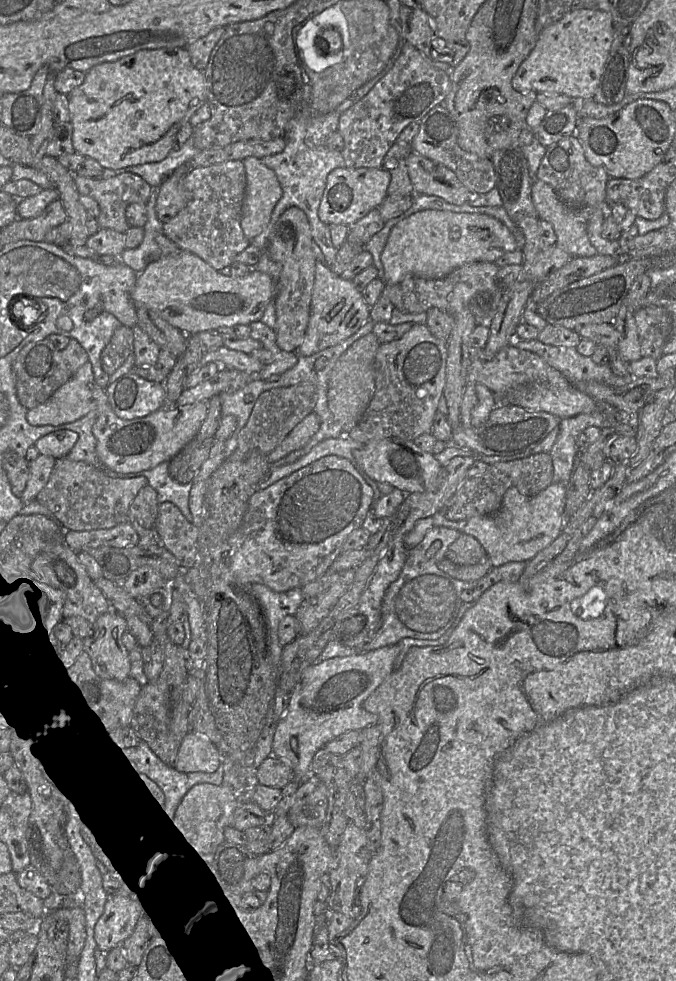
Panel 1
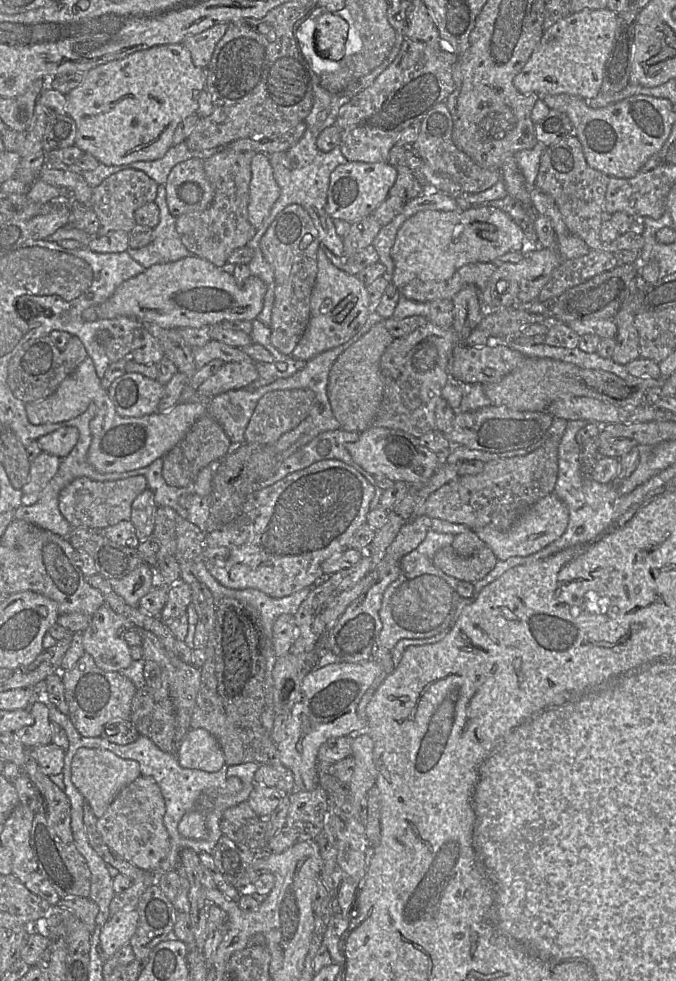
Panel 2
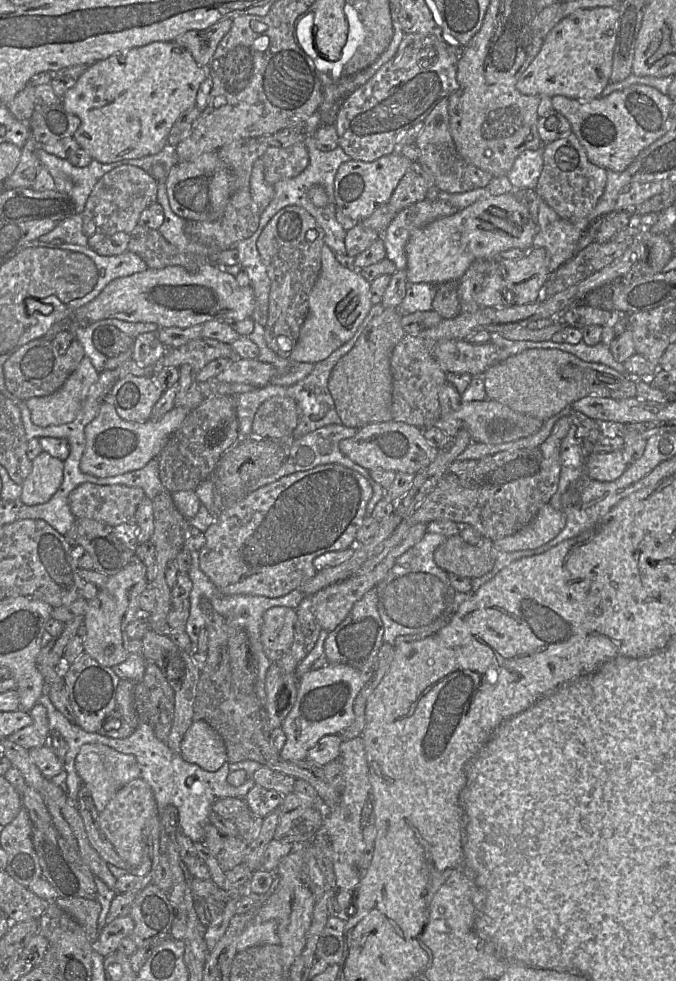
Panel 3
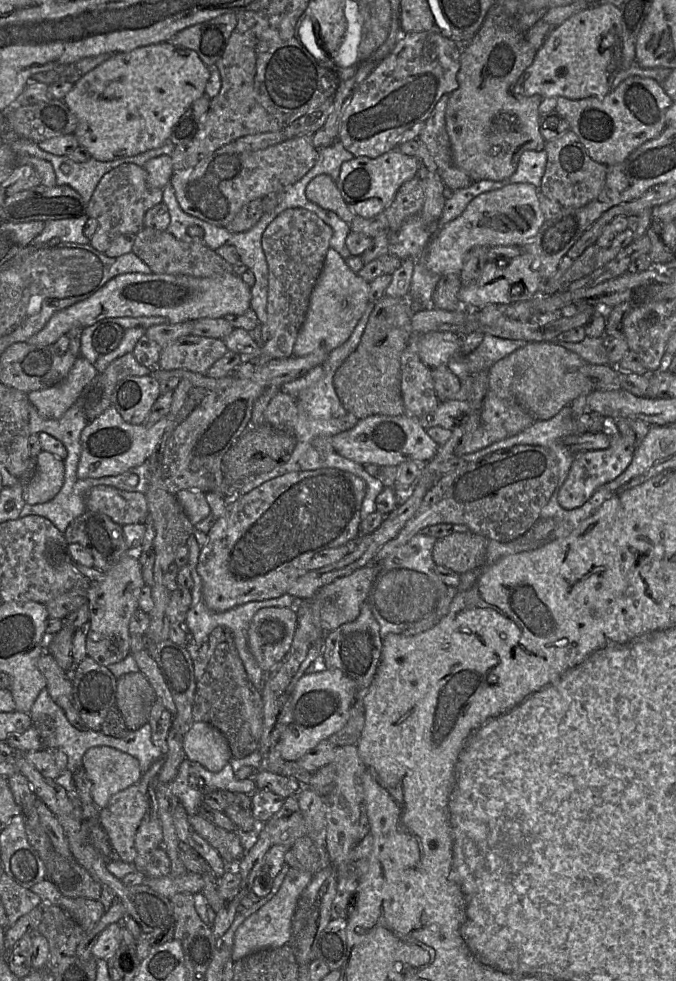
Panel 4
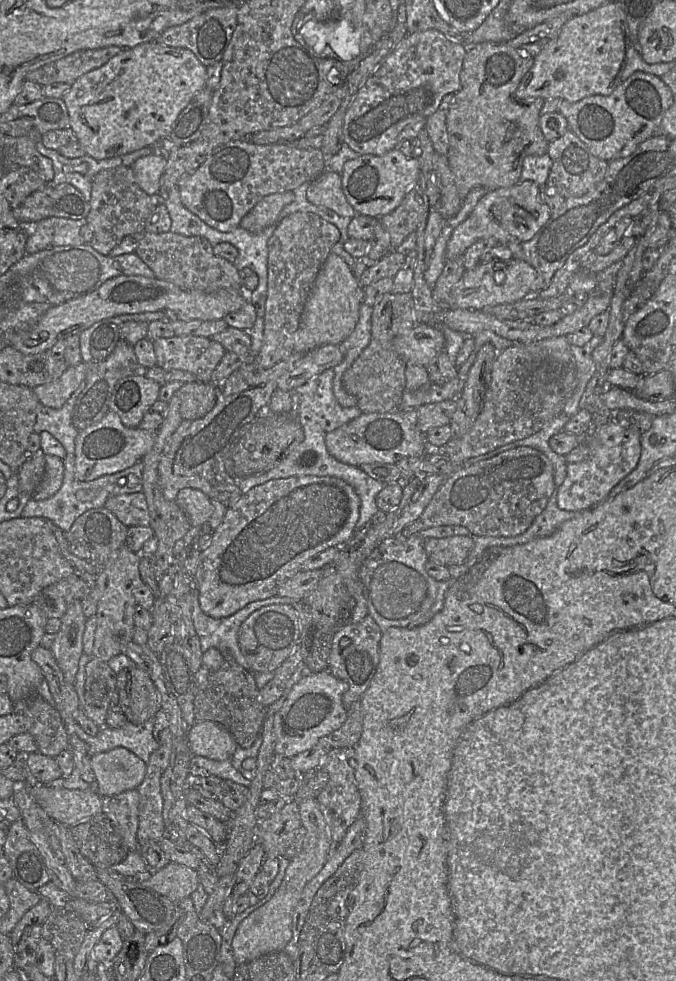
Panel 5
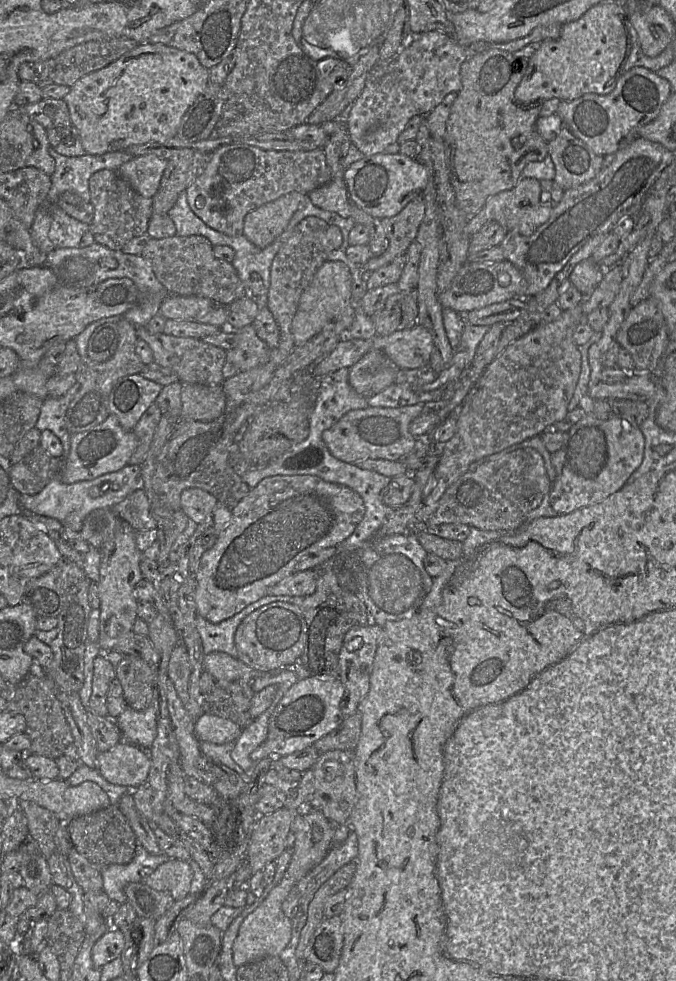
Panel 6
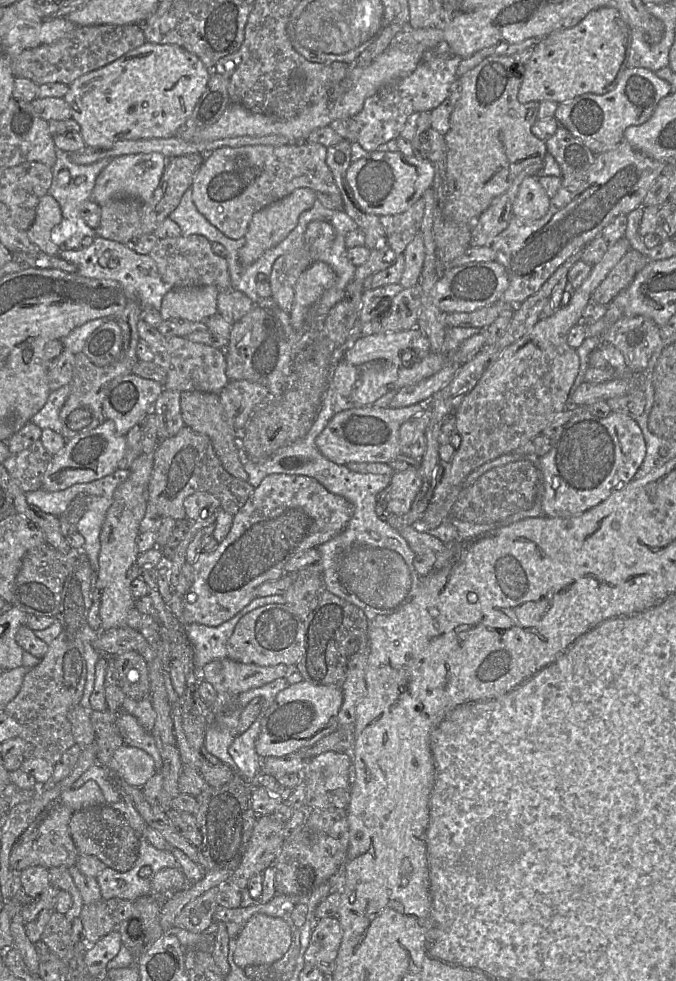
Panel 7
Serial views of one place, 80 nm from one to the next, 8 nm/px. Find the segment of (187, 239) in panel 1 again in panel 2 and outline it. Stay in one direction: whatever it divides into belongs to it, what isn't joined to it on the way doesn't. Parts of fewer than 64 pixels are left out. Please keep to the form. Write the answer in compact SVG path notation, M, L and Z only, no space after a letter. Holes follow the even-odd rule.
M227 148L219 149L215 152L197 153L204 154L204 171L209 179L214 197L212 203L202 211L190 212L182 214L176 218L176 230L180 235L184 246L196 256L204 258L217 267L222 267L227 263L228 256L238 248L242 248L255 236L257 228L255 228L248 220L248 203L250 195L251 181L251 161L255 156L254 151L236 152Z

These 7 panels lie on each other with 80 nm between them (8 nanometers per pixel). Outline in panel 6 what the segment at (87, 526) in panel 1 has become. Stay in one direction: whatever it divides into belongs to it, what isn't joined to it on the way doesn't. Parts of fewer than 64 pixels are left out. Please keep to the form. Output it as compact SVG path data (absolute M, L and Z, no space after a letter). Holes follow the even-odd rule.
M142 488L132 492L111 510L136 531L156 529L156 521L151 514L149 500Z

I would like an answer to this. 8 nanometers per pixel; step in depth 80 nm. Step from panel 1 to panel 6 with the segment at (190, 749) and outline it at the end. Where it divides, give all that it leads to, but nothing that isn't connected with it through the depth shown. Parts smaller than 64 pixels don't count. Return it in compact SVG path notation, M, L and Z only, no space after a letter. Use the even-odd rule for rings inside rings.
M202 714L194 722L194 734L200 742L235 743L241 730L233 721L210 714Z

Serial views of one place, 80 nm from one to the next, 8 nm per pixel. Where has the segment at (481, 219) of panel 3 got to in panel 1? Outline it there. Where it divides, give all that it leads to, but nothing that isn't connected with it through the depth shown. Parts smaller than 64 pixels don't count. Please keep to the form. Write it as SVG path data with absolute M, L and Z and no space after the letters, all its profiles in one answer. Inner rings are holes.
M447 210L417 211L392 229L380 259L386 284L396 284L408 276L439 279L470 262L495 262L507 252L517 250L510 230L498 219L481 213Z

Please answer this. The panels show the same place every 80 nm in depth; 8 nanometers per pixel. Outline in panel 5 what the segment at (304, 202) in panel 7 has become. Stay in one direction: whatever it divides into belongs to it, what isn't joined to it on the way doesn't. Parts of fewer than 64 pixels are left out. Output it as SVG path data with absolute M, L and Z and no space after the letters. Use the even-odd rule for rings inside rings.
M292 191L264 197L241 219L239 227L251 233L262 232L277 223L280 212L294 200L294 197Z

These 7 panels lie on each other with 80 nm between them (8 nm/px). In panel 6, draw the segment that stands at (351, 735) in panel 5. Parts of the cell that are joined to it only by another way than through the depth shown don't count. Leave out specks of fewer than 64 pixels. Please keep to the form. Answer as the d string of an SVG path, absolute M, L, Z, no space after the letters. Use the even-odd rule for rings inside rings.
M359 711L346 717L332 732L317 740L314 746L320 753L330 750L354 751L361 735L362 716Z

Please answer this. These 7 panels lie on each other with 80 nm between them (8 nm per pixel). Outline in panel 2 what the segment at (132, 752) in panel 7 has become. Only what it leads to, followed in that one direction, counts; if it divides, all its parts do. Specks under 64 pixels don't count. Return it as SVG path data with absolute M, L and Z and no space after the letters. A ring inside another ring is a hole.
M81 747L75 753L71 765L71 780L98 819L118 793L140 775L142 774L137 761L121 758L106 749Z

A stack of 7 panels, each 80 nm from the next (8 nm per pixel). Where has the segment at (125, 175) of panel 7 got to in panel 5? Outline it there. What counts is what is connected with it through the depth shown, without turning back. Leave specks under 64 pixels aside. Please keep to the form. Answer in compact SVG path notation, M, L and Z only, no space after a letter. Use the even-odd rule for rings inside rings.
M161 154L140 157L130 167L140 188L148 195L157 194L160 178L167 165L167 159Z

